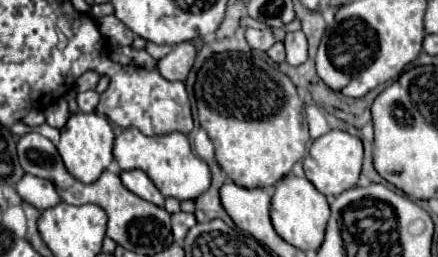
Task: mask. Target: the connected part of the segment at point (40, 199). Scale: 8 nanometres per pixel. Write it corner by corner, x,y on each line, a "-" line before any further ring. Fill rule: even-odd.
24,174
22,180
18,182
16,190
24,202
32,204
38,210
46,210
46,208
60,204
60,194
58,194
56,186
50,180
44,180
38,176

